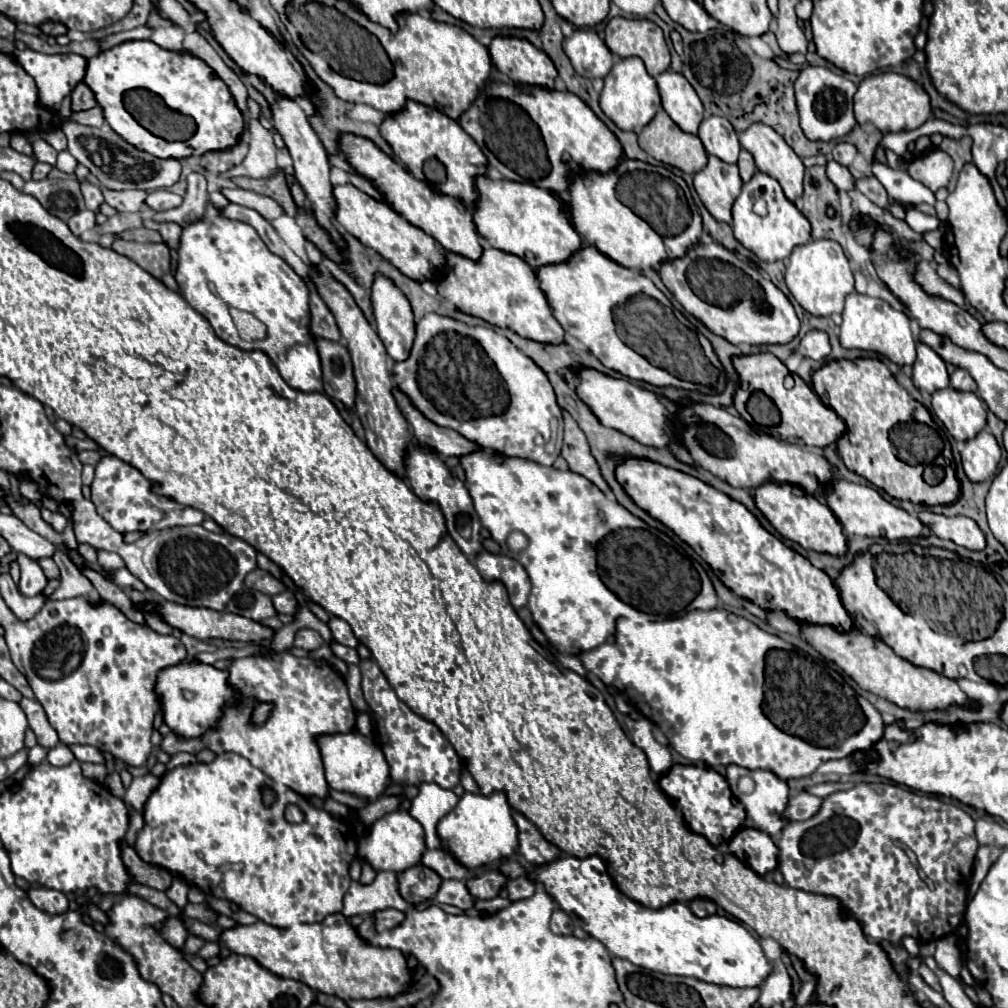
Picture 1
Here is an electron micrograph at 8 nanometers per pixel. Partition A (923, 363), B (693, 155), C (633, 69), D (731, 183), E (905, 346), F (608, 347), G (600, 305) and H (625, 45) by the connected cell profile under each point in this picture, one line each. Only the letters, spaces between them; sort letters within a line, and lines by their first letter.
A
B
C
D
E
F G
H

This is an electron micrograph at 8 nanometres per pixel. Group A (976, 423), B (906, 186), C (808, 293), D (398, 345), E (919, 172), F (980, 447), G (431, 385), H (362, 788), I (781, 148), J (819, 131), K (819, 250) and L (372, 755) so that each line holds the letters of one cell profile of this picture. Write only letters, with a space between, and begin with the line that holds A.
A
B
C K
D
E
F
G
H L
I
J

